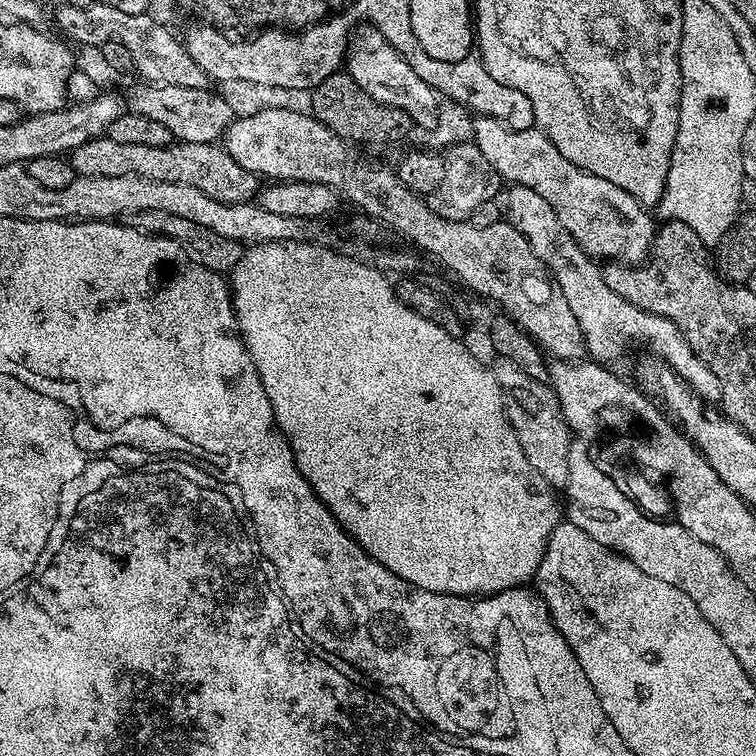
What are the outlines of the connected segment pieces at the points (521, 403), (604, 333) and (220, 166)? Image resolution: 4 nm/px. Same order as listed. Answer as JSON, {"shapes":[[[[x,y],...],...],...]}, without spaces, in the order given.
{"shapes":[[[[496,356],[493,361],[490,367],[504,395],[504,412],[522,446],[522,454],[526,454],[526,462],[530,462],[530,466],[534,466],[534,470],[538,470],[553,489],[563,489],[568,482],[570,429],[560,413],[560,403],[554,390],[548,384],[522,374],[510,358]]],[[[521,184],[511,185],[507,192],[508,197],[504,196],[502,200],[507,223],[512,224],[514,230],[518,230],[518,234],[522,234],[522,238],[526,238],[526,242],[530,242],[530,250],[534,250],[534,254],[538,254],[541,262],[548,267],[548,273],[562,290],[574,318],[578,318],[578,326],[584,335],[584,347],[591,359],[597,362],[612,362],[608,360],[618,359],[624,344],[630,343],[631,340],[637,340],[640,344],[649,344],[657,352],[655,355],[669,368],[674,369],[703,400],[706,402],[719,401],[720,387],[714,370],[710,370],[710,366],[706,366],[706,362],[702,362],[702,358],[698,358],[698,354],[694,354],[694,350],[690,350],[690,342],[686,342],[684,333],[681,332],[679,326],[666,318],[654,316],[651,312],[644,312],[638,306],[626,302],[626,298],[614,294],[614,290],[610,290],[610,286],[606,286],[601,265],[593,257],[585,254],[578,246],[578,242],[574,242],[574,238],[570,238],[570,230],[566,230],[566,226],[562,226],[558,214],[554,214],[550,202],[546,202],[546,198],[542,198],[542,194],[537,194],[530,186],[522,186]]],[[[105,134],[75,148],[70,159],[77,176],[141,176],[158,182],[182,182],[185,186],[198,186],[202,194],[218,198],[218,202],[231,204],[249,203],[262,188],[261,177],[238,166],[219,143],[173,142],[166,146],[137,146],[130,142],[114,142]]]]}

